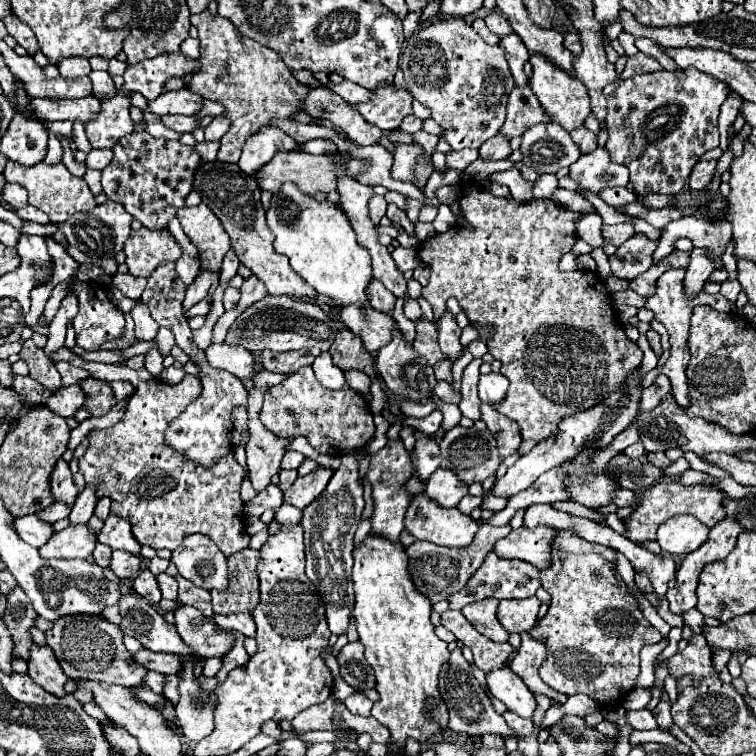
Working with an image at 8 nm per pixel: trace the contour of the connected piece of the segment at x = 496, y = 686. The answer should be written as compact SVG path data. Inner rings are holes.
M503 666L499 670L493 670L487 674L487 684L489 690L495 698L499 698L511 712L523 716L523 718L533 718L537 710L535 696L529 692L525 682L517 678L510 668Z

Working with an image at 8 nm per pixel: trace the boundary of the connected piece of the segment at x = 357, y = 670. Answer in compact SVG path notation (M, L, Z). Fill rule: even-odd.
M349 642L341 648L337 656L339 664L339 676L353 688L373 688L375 686L375 676L371 666L367 664L363 656L363 646L361 642Z

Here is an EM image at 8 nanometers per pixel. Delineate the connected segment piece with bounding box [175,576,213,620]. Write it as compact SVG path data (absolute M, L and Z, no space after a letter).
M175 576L175 580L179 582L179 602L187 604L187 606L195 606L201 608L205 618L213 620L213 610L211 610L211 594L205 588L197 588L193 586L189 580Z

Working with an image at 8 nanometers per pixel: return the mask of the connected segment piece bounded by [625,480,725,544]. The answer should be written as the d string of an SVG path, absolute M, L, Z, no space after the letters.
M665 480L665 482L657 482L657 486L649 488L643 498L639 500L637 508L633 510L631 518L625 522L627 526L627 538L633 540L633 542L643 542L643 540L653 540L655 538L655 532L659 528L661 522L673 518L673 516L679 516L679 514L691 514L695 518L699 518L705 526L713 528L717 522L721 522L725 518L725 510L721 506L721 492L717 488L707 488L707 486L683 486L675 480Z

